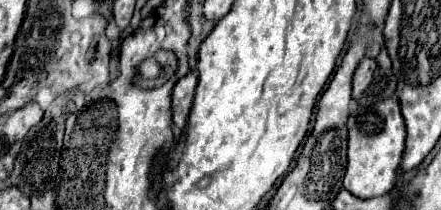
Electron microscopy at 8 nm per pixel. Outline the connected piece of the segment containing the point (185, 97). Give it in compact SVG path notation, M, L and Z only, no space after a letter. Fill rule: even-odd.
M189 71L173 89L173 123L181 131L189 121L195 89L197 89L197 71Z

